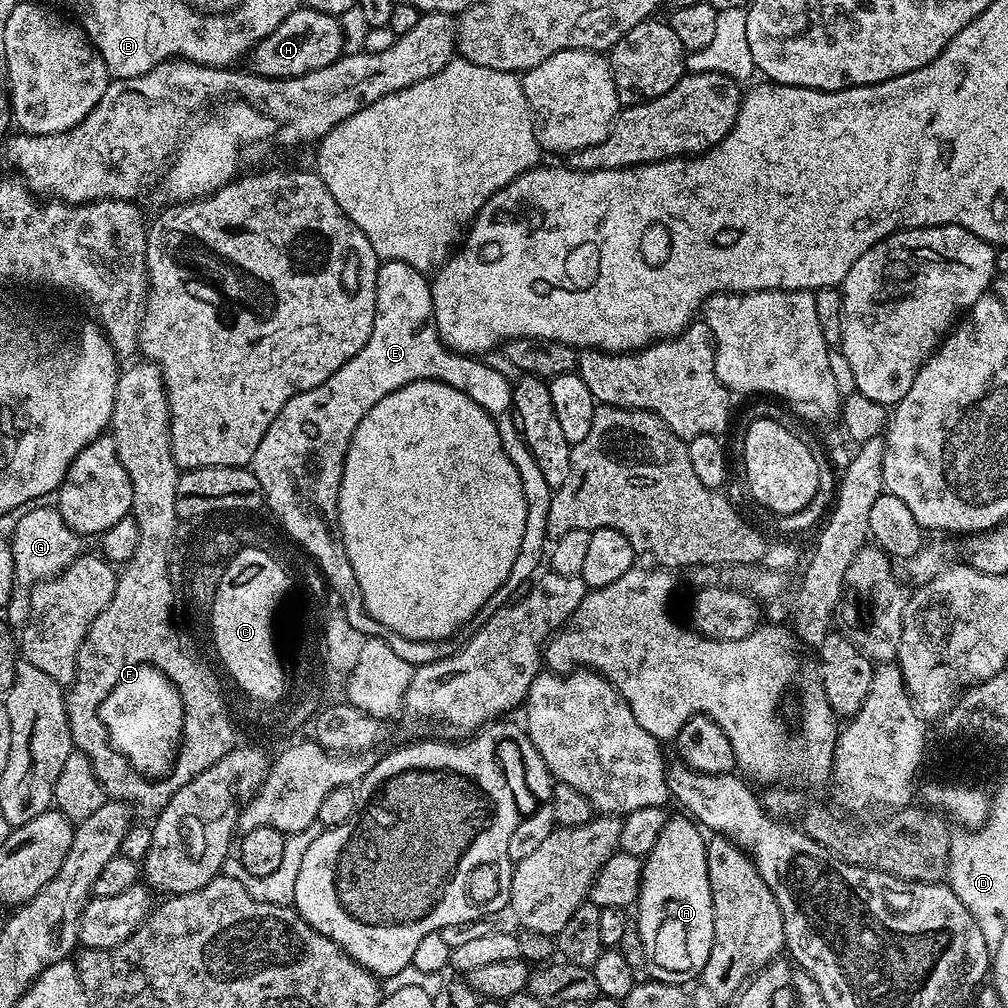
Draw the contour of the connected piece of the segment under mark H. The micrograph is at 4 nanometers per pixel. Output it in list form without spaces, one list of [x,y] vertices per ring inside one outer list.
[[[297,6],[251,49],[251,71],[260,76],[284,80],[288,76],[301,76],[314,70],[322,70],[322,66],[330,66],[330,62],[334,62],[345,51],[344,32],[336,20],[339,19],[331,12]]]

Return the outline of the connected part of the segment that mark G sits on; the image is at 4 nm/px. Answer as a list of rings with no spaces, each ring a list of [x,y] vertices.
[[[40,506],[29,507],[23,513],[25,516],[17,522],[16,529],[10,532],[16,584],[24,587],[24,590],[31,589],[32,585],[58,575],[62,569],[70,566],[70,562],[74,562],[82,552],[80,533],[74,531],[70,526],[66,526],[66,522],[60,517],[60,513],[55,507],[36,507]]]

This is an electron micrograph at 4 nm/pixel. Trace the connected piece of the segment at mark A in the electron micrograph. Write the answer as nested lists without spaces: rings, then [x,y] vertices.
[[[680,816],[673,820],[671,817],[665,823],[658,840],[643,857],[634,923],[640,928],[642,946],[646,946],[650,957],[651,979],[684,986],[691,976],[699,977],[703,973],[710,958],[714,922],[706,840],[700,837],[701,829],[691,819]]]

